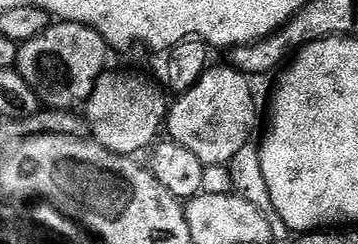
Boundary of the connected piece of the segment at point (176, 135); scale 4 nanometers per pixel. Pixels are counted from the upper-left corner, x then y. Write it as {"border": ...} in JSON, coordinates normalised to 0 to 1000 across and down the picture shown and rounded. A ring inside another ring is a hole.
{"border":[[[642,270],[626,279],[581,275],[578,295],[522,377],[497,398],[492,426],[475,430],[464,471],[461,541],[475,570],[494,578],[517,615],[539,615],[550,648],[581,680],[634,680],[645,652],[712,553],[712,393],[701,381],[704,332],[679,299]]]}

